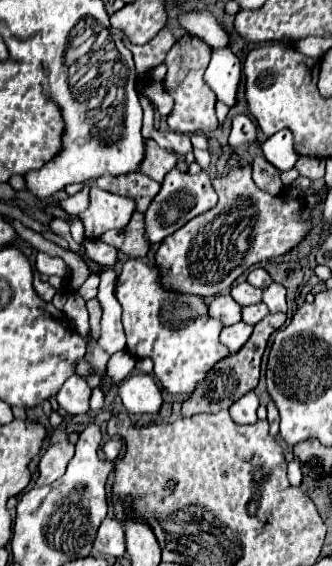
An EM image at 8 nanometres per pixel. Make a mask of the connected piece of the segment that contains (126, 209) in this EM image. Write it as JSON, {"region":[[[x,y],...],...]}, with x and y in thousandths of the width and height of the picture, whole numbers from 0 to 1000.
{"region":[[[289,327],[271,334],[271,362],[235,383],[253,394],[253,408],[265,422],[289,422],[325,405],[361,405],[386,394],[404,373],[404,355],[307,337]]]}

